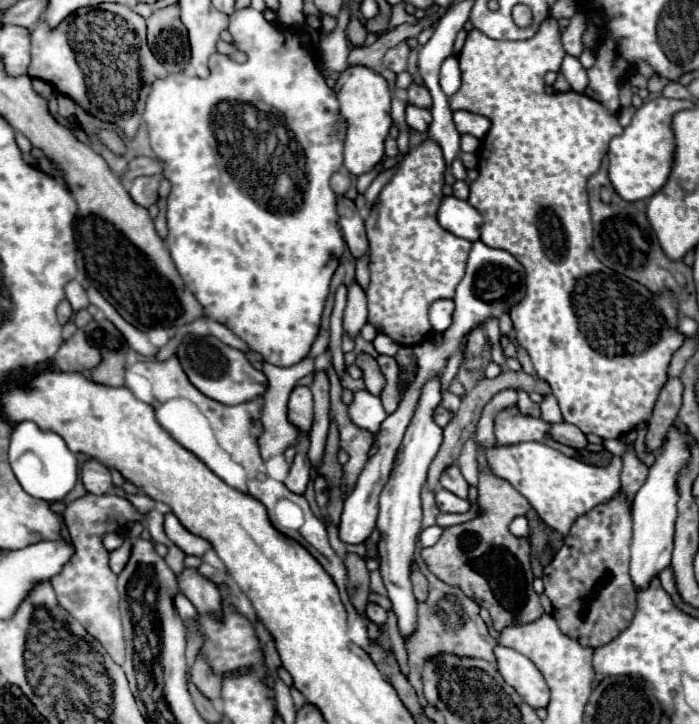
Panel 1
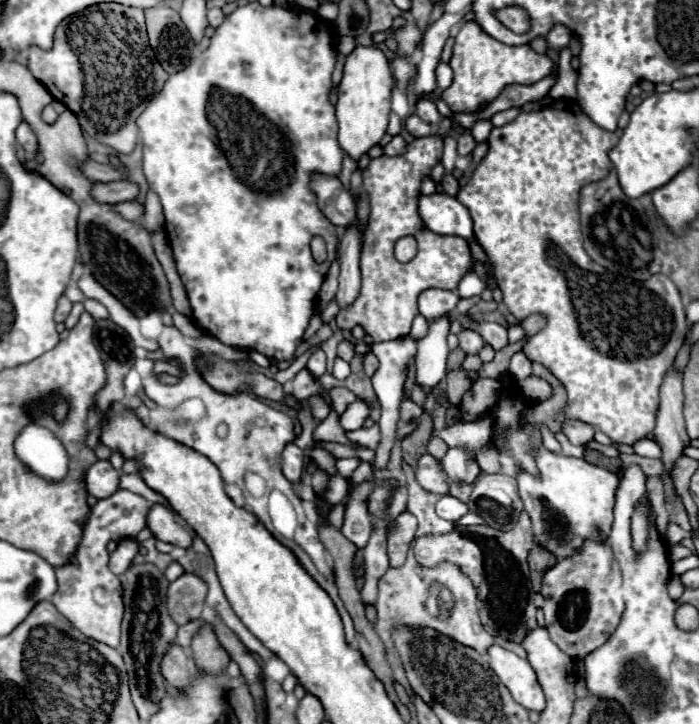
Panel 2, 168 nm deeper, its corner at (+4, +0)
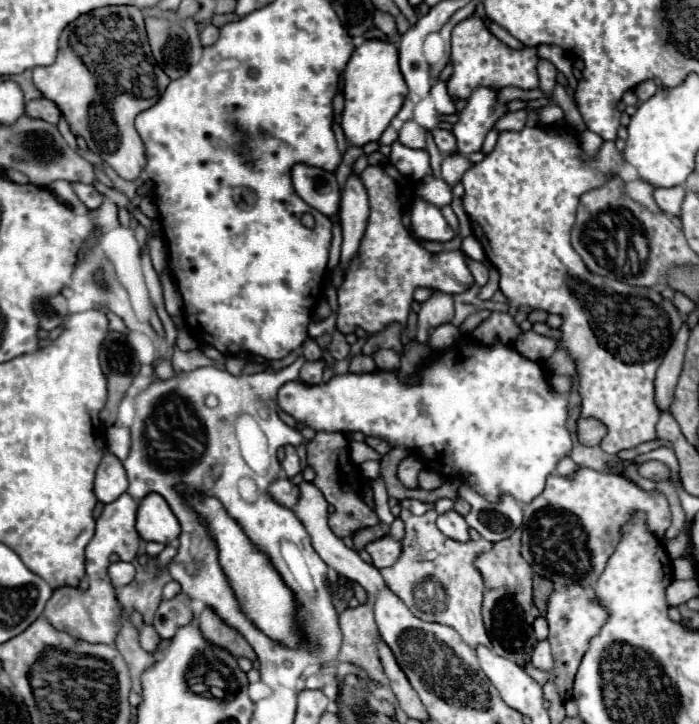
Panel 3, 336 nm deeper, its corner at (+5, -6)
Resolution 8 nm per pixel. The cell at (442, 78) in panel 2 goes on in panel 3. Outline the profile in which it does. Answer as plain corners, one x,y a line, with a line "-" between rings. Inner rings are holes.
438,81
432,89
430,89
430,95
436,103
436,111
442,113
442,115
450,115
450,113
456,113
456,107
454,107
454,101
450,99
448,91
446,91
446,83
444,81

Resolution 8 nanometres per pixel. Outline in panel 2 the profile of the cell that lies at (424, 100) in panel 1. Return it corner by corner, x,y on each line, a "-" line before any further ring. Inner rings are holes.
425,97
417,101
417,105
415,105
415,113
417,113
423,121
427,121
427,123
437,123
437,121
441,119
441,115
439,115
435,103
429,101
429,99
425,99

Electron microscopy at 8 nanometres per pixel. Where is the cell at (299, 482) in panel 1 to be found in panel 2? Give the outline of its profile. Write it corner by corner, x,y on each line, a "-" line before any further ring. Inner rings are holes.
289,443
283,449
283,475
291,483
299,483
301,473
303,473
303,463
305,463
303,459
305,459
305,453
295,443

